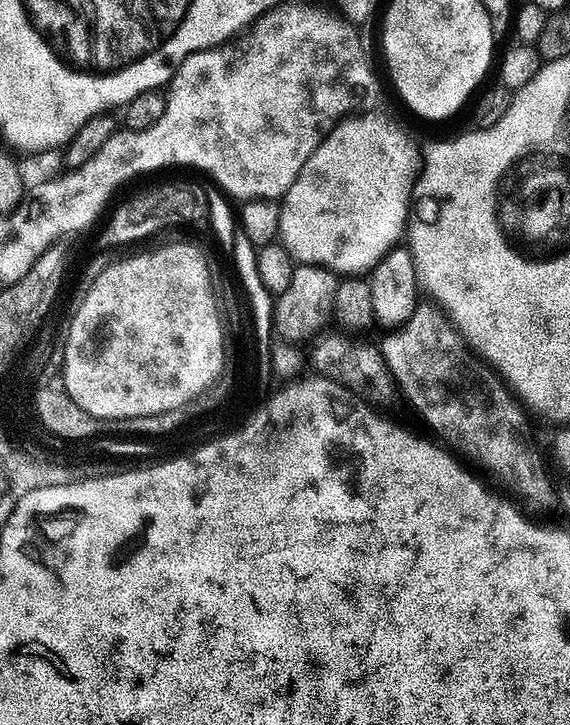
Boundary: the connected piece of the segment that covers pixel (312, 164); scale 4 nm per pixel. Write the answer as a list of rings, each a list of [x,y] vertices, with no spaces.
[[[353,114],[331,128],[314,154],[306,158],[306,166],[298,170],[298,178],[284,192],[280,204],[279,239],[293,261],[321,264],[337,274],[367,273],[401,241],[410,220],[412,190],[422,163],[421,151],[390,121],[360,115]]]

